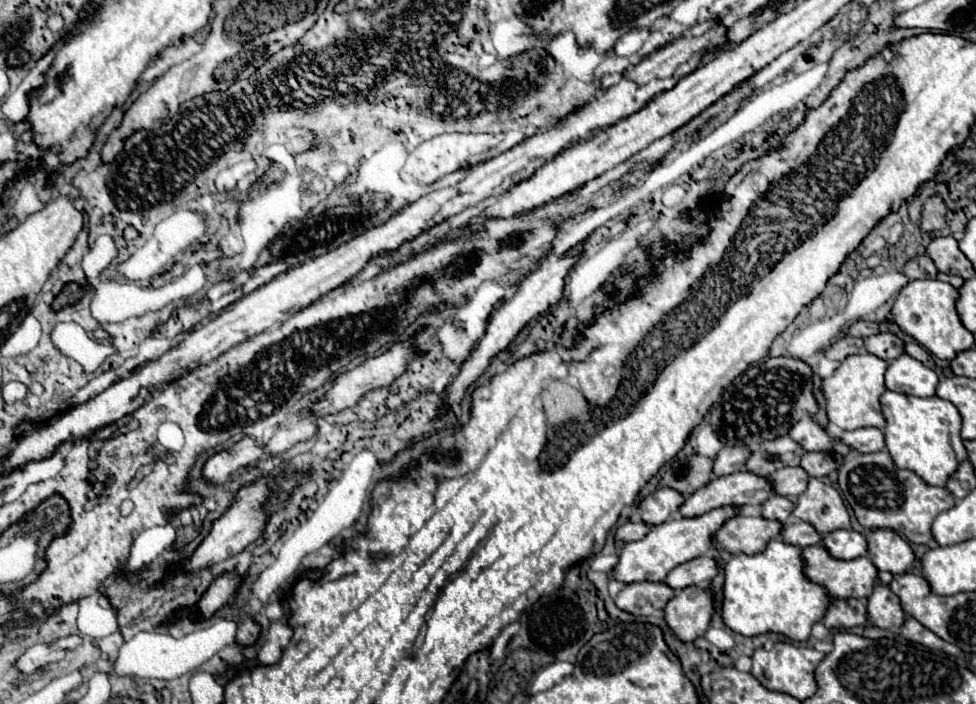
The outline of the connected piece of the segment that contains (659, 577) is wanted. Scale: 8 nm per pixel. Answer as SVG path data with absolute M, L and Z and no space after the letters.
M720 506L702 516L694 516L694 518L682 516L682 518L672 518L664 524L652 526L642 540L630 542L624 546L624 550L620 552L620 560L614 568L614 578L628 584L644 582L644 580L662 582L668 576L668 572L678 564L684 564L692 558L702 556L712 546L712 536L722 528L722 524L740 512L742 508L736 508L736 506Z

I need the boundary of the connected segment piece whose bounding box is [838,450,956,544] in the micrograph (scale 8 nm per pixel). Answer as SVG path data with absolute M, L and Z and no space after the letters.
M888 450L860 454L844 462L838 470L838 484L862 526L894 530L912 544L928 544L932 540L934 518L956 504L956 498L946 488L928 486L912 470L898 468Z

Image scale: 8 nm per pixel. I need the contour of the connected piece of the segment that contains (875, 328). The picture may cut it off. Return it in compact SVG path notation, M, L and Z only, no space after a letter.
M866 320L854 322L848 330L848 334L858 336L858 338L866 338L866 336L872 336L872 334L878 334L878 332L880 332L880 324L878 322L866 322Z

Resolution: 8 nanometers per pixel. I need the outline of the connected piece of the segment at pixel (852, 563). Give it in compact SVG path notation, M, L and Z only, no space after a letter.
M808 546L804 548L804 560L806 576L816 584L826 586L832 598L868 598L878 580L878 568L868 556L860 556L854 560L838 560L830 556L830 552L824 546Z

